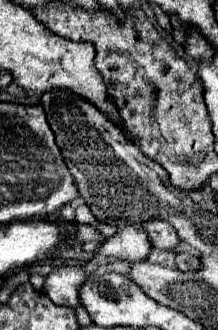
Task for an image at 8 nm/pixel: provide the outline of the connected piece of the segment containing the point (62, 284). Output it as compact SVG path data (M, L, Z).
M58 266L54 268L46 282L44 282L43 292L57 305L80 306L78 302L78 288L80 284L92 274L94 266Z

